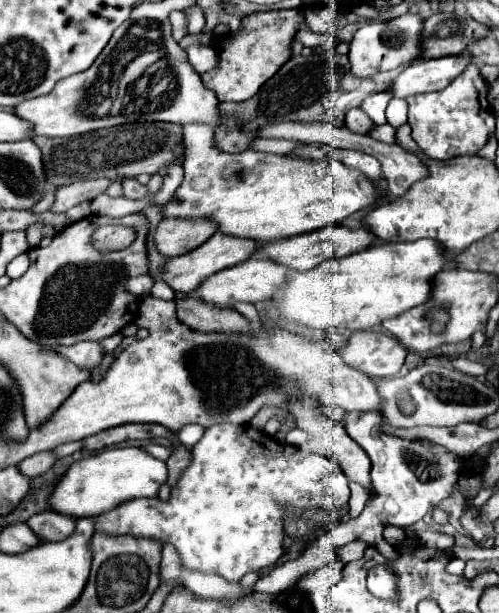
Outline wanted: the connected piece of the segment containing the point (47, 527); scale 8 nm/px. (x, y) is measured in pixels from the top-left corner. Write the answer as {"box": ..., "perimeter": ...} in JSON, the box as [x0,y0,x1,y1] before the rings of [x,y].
{"box":[28,511,74,541],"perimeter":[[[44,511],[36,513],[28,519],[30,529],[42,539],[42,541],[62,541],[66,535],[74,533],[74,517],[56,513],[56,511]]]}

